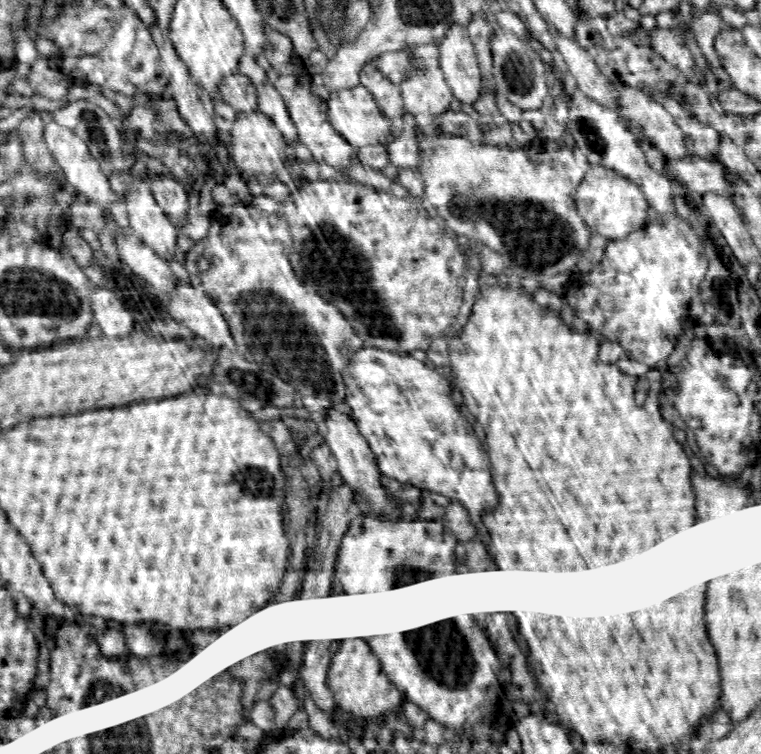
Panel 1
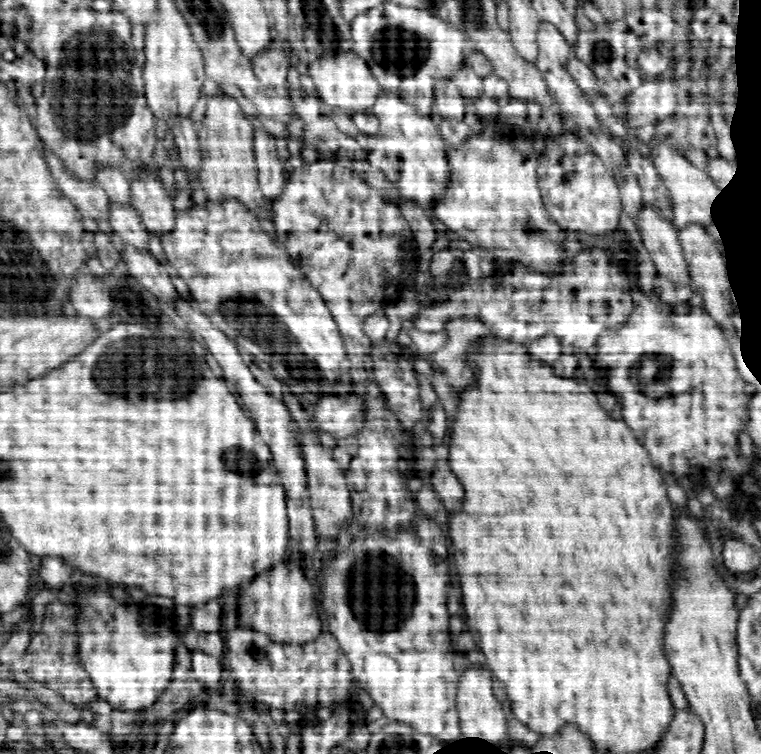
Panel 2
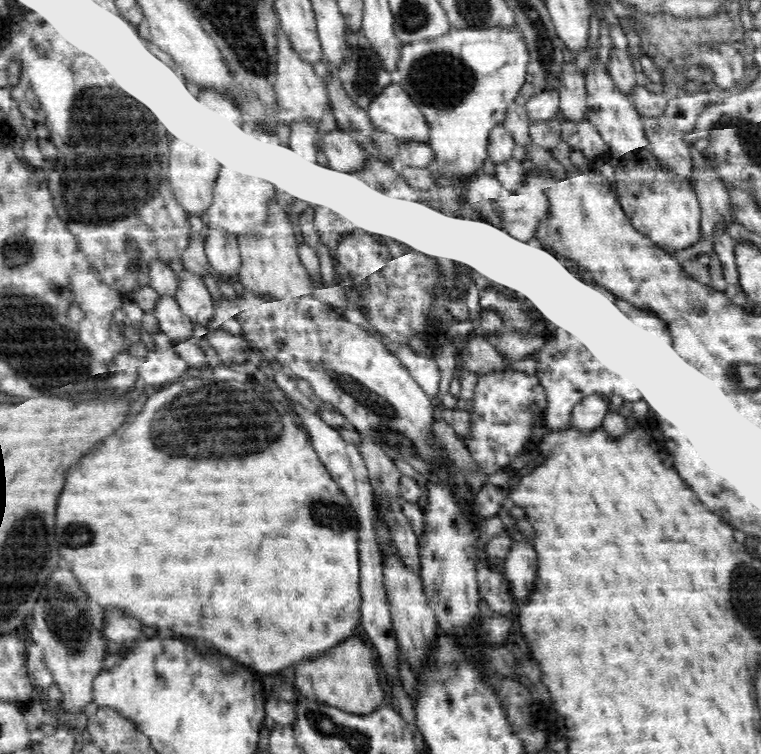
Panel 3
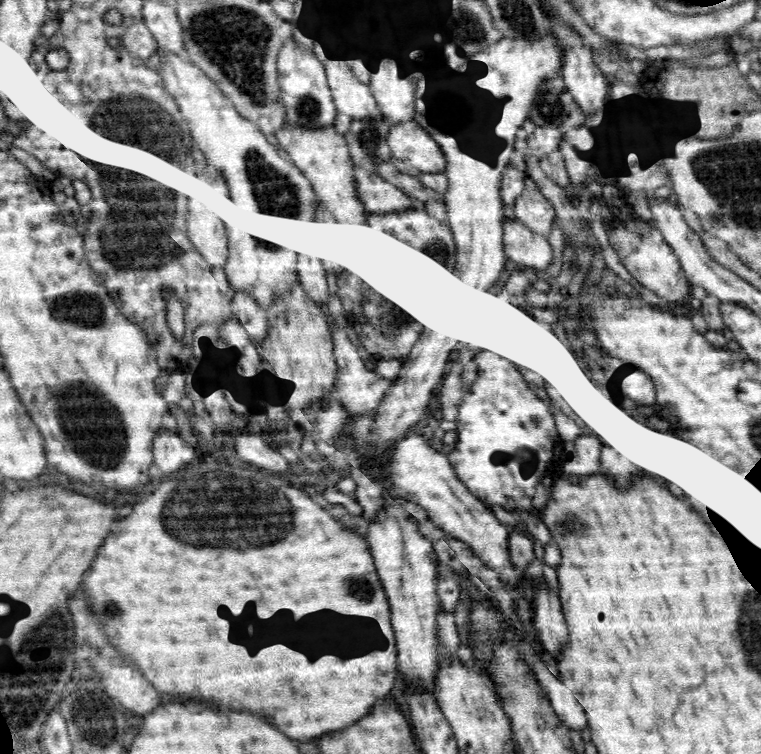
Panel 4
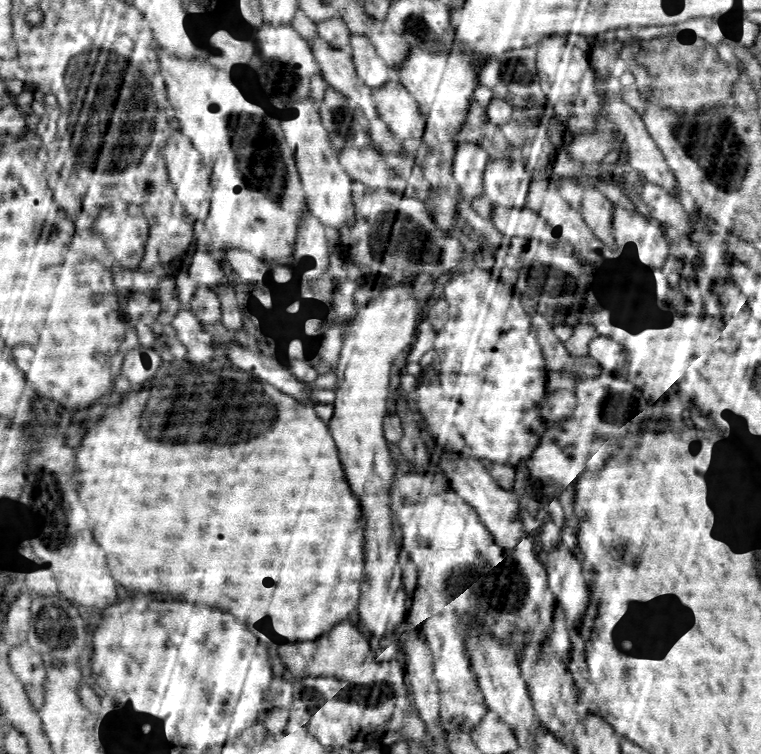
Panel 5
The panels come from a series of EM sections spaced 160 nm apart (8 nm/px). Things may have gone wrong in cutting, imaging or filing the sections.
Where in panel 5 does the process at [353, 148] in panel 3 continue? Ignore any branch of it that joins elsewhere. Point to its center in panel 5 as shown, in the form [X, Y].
[364, 165]

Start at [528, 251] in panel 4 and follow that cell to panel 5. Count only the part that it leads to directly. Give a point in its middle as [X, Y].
[513, 222]

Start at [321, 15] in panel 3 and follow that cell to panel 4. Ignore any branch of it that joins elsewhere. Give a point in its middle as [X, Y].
[353, 98]

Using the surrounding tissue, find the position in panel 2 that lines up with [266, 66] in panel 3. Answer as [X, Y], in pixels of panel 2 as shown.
[228, 27]

